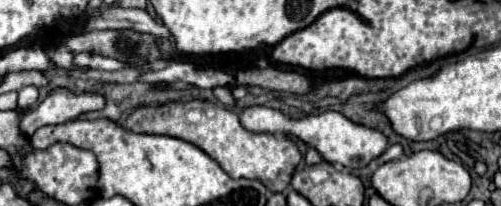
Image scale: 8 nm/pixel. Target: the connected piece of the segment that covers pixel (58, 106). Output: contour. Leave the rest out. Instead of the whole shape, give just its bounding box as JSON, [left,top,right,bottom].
[21,87,105,137]

